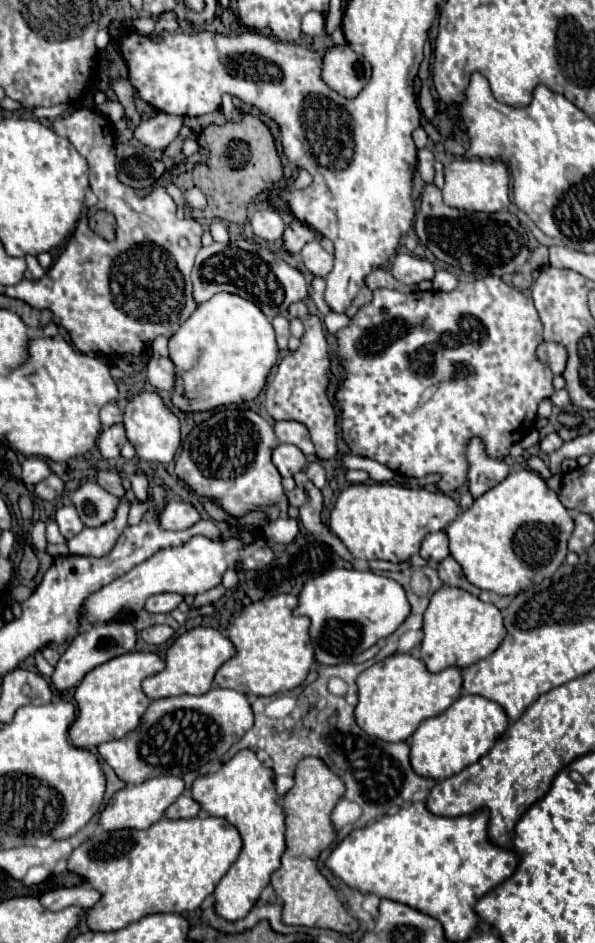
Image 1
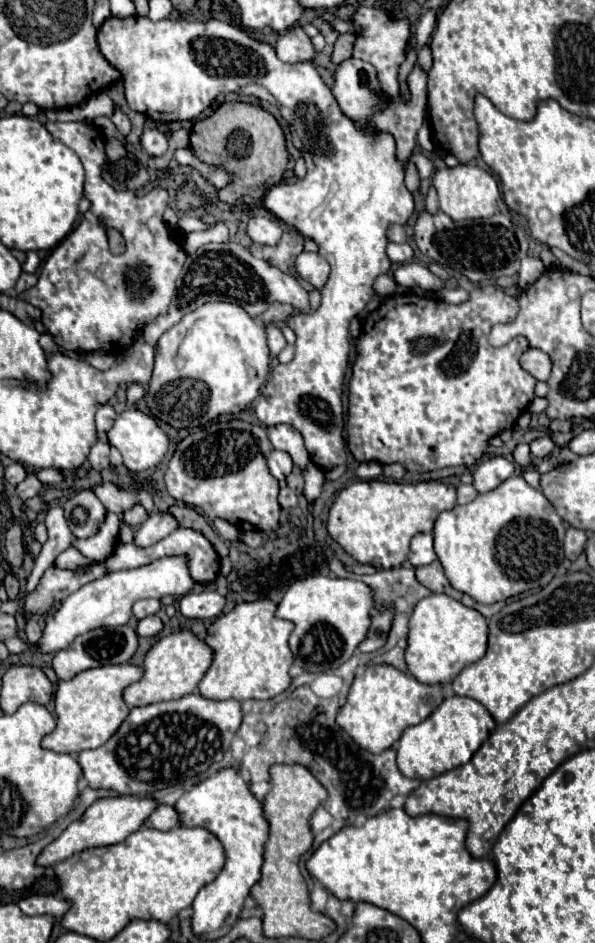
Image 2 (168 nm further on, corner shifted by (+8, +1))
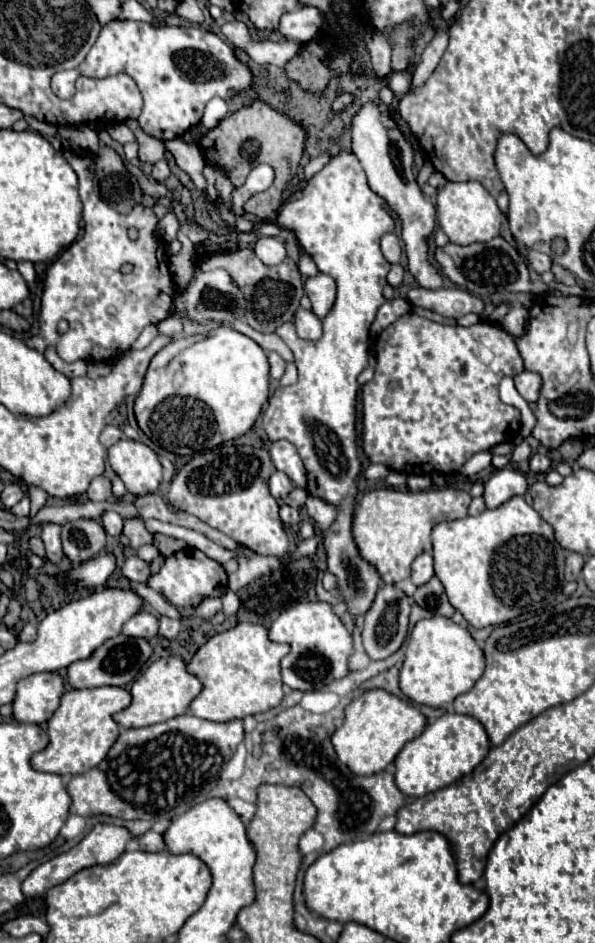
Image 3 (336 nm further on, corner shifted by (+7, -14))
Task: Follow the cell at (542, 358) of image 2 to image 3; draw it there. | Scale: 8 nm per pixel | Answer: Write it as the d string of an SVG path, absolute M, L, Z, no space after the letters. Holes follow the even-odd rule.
M523 371L515 377L515 387L525 401L529 401L529 403L537 401L537 395L539 395L539 389L541 389L541 377L537 373Z

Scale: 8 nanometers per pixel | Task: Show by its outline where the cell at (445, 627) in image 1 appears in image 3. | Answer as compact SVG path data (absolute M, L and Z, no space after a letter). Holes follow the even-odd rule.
M435 615L431 619L419 621L409 635L405 661L399 675L399 689L417 705L441 709L457 695L469 691L473 683L483 675L483 669L483 651L471 633L447 617Z

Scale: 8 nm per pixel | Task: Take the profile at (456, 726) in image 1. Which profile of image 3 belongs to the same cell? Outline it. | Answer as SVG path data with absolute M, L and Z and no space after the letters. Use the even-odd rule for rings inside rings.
M459 713L441 715L395 757L395 783L409 797L425 797L469 775L489 753L489 747L489 737L477 719Z

